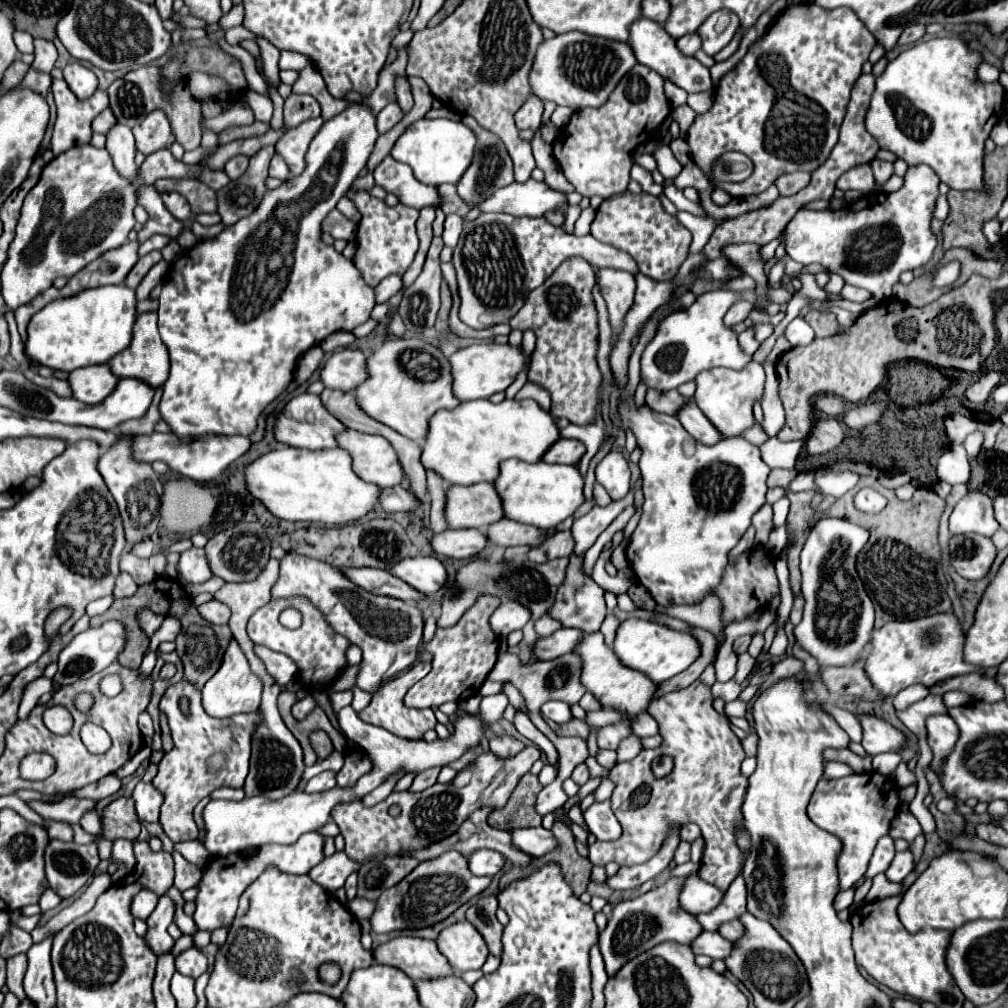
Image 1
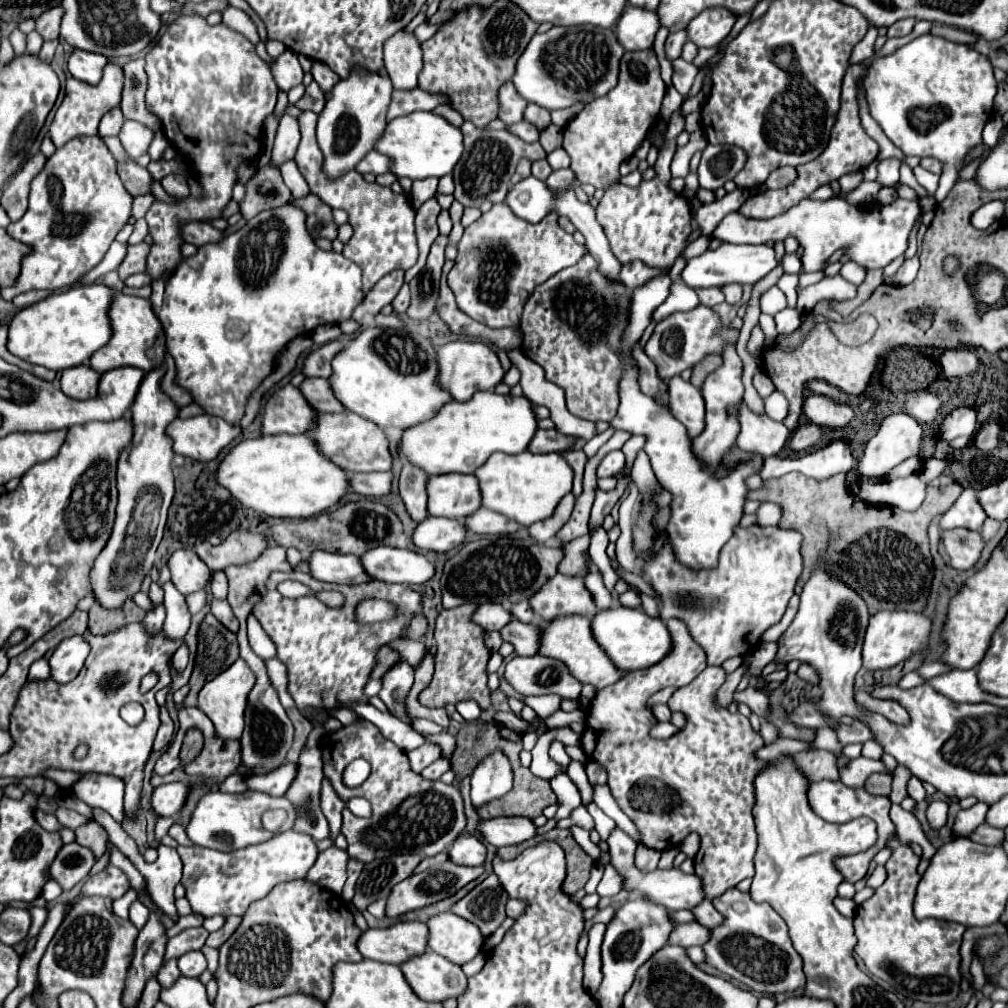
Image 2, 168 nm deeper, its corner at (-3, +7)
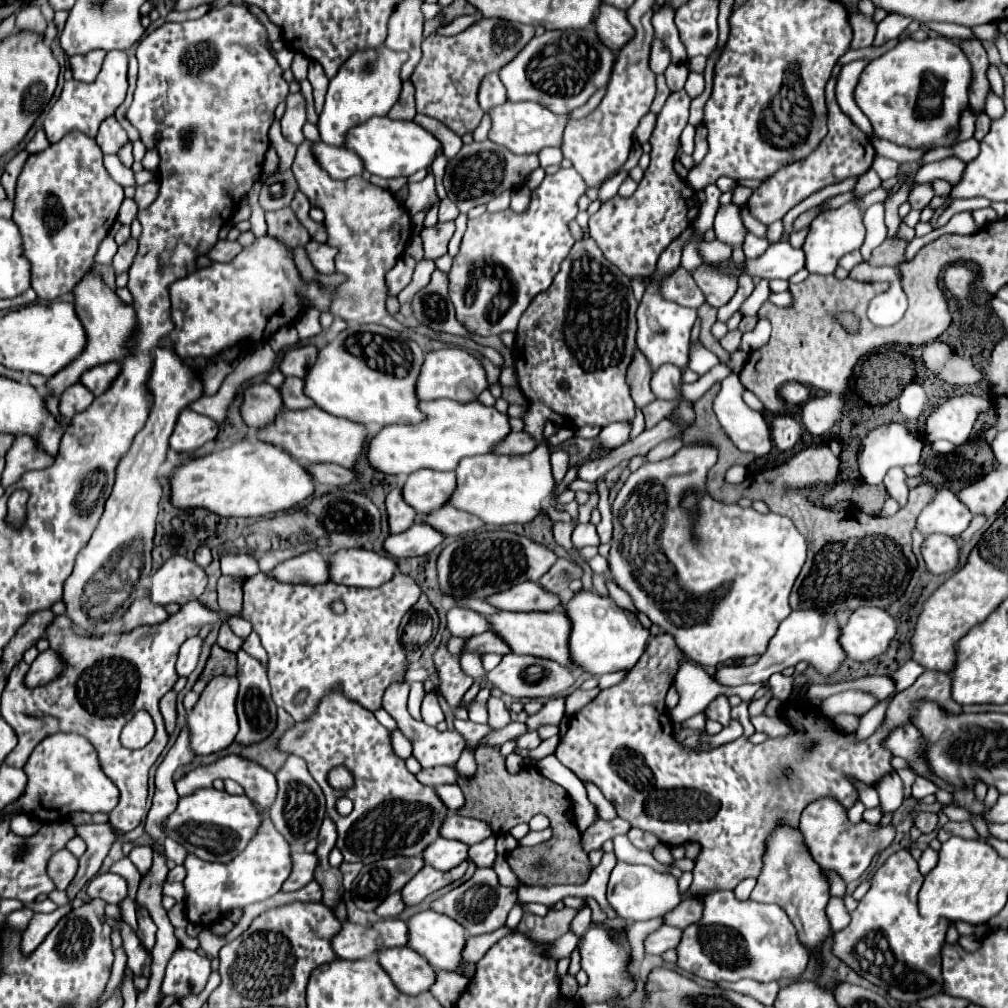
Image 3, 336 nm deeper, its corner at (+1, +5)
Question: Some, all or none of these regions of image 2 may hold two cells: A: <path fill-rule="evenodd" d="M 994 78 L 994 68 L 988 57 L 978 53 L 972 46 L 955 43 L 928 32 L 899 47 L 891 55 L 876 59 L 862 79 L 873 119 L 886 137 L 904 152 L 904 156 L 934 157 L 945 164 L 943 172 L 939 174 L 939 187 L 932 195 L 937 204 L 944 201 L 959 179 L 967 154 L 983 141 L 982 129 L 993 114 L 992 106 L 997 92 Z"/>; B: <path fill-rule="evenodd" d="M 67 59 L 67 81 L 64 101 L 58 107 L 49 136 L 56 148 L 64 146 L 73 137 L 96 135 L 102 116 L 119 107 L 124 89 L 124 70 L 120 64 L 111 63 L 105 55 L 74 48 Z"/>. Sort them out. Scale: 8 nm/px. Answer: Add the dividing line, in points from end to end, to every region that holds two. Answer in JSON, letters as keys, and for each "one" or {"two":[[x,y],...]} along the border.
{"A":"one","B":{"two":[[109,61],[103,67],[101,78],[95,84],[83,82],[70,74],[68,75]]}}

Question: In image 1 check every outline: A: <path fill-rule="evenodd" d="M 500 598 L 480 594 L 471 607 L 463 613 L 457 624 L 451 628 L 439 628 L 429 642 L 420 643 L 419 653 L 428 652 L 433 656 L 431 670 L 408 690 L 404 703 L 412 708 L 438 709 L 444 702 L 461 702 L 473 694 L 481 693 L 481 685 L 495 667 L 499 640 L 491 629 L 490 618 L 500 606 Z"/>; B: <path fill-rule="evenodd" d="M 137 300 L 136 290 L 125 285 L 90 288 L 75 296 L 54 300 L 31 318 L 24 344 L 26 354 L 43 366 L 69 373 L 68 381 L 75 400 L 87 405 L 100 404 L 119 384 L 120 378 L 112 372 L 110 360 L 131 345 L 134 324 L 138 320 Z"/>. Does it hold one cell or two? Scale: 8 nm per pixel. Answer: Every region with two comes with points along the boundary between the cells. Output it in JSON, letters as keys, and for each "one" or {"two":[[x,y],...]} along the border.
{"A":"one","B":{"two":[[109,363],[95,363],[76,367],[70,373]]}}

